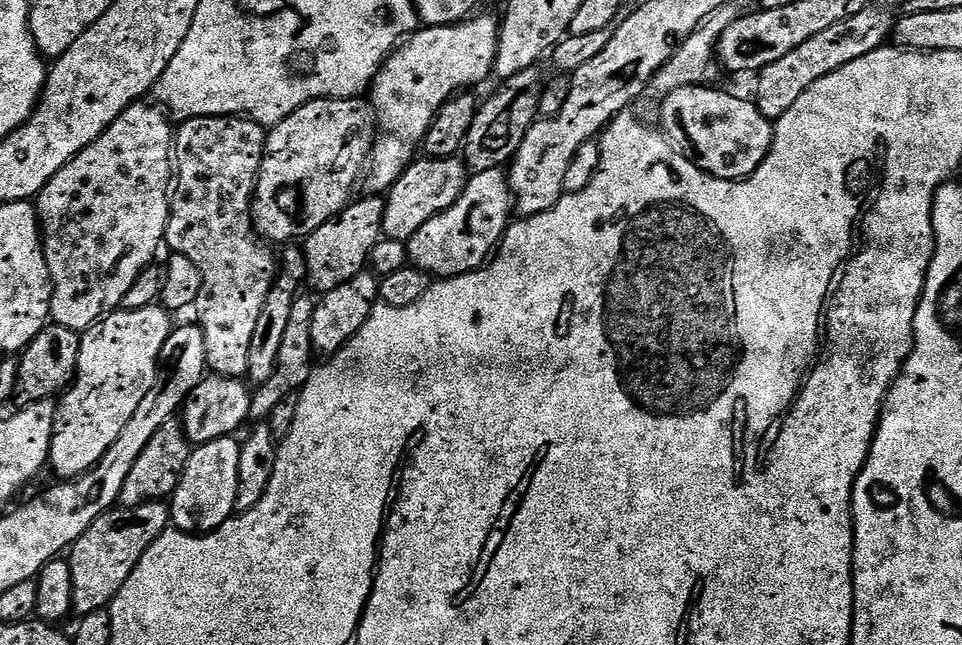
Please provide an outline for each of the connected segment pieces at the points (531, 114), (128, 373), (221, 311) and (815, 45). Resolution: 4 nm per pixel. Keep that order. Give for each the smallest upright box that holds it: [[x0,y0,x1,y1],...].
[[462,70,540,172],[48,306,174,482],[166,116,278,377],[754,6,894,121]]

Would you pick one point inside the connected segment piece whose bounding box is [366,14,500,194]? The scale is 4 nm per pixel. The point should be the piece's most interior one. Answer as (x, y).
(433, 64)

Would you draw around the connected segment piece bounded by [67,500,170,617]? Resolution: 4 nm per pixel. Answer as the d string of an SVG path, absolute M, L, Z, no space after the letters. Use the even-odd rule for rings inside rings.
M151 500L149 504L134 506L133 508L121 508L117 506L111 512L101 514L92 523L90 530L86 530L86 534L82 534L82 538L78 538L78 542L72 545L70 555L67 557L70 574L74 578L73 613L77 617L82 617L86 614L105 611L111 605L113 598L118 594L118 590L122 590L122 586L126 586L126 578L130 578L130 574L134 574L134 566L138 566L142 554L146 554L146 550L150 545L163 532L169 531L169 528L169 505L159 500Z

